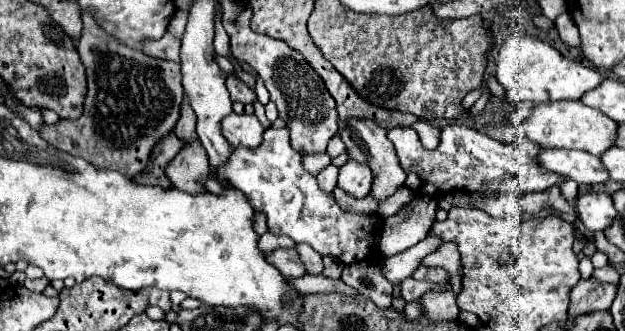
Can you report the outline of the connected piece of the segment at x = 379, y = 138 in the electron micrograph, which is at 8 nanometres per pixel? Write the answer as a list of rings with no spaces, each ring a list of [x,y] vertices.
[[[351,117],[351,119],[347,119],[347,127],[343,129],[341,139],[343,139],[345,145],[347,145],[349,159],[353,159],[353,161],[363,161],[363,163],[371,165],[371,169],[373,169],[373,173],[375,173],[375,181],[373,181],[373,187],[371,187],[371,195],[373,195],[377,201],[389,197],[397,187],[401,187],[401,185],[405,183],[407,175],[405,175],[405,171],[401,169],[399,159],[395,157],[393,143],[387,139],[387,131],[385,131],[377,121]]]

